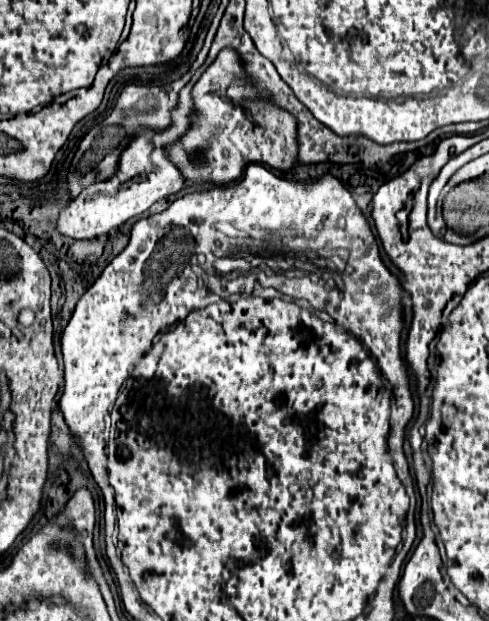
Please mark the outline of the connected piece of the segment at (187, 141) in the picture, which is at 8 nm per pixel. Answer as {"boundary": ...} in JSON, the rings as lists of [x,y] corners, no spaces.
{"boundary":[[[224,48],[220,56],[216,56],[216,60],[206,68],[206,72],[194,84],[192,102],[194,102],[194,114],[190,128],[176,142],[166,146],[168,158],[172,160],[172,164],[180,168],[184,176],[186,188],[196,184],[216,184],[216,186],[230,184],[242,176],[248,164],[268,164],[270,168],[276,168],[280,172],[288,172],[294,166],[298,166],[296,118],[292,118],[290,112],[278,108],[270,100],[270,96],[256,92],[256,88],[250,84],[250,76],[244,70],[244,60],[236,50]]]}

